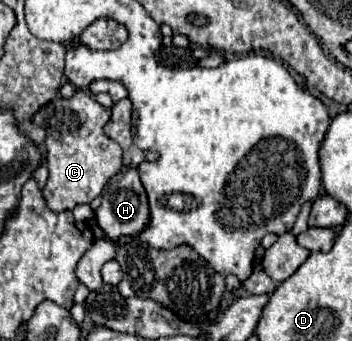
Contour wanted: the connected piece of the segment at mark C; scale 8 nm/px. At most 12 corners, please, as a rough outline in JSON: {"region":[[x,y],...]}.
{"region":[[88,92],[56,98],[46,128],[54,212],[100,196],[122,172],[122,148],[104,134],[110,108]]}

